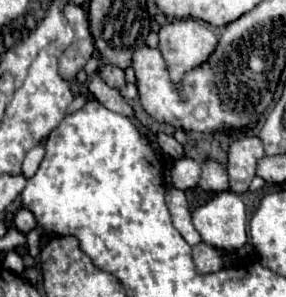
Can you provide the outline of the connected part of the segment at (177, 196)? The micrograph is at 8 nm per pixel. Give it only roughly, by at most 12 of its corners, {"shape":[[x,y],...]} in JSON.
{"shape":[[168,187],[165,200],[174,227],[188,245],[200,235],[192,225],[184,191]]}

